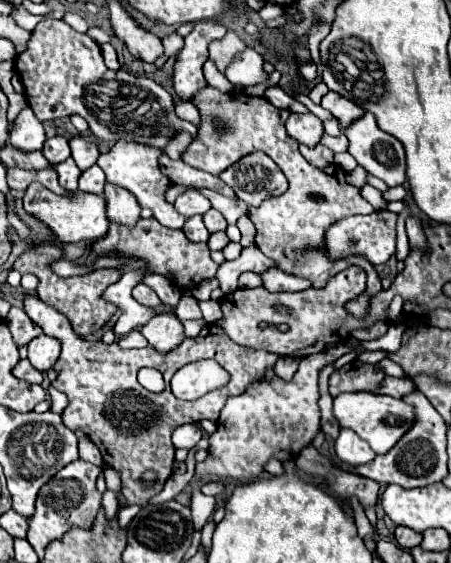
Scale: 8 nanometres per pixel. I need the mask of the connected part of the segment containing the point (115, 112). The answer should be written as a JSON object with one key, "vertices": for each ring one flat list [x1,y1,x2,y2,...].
{"vertices":[[42,19,36,25,36,29,32,31,28,49,16,57,16,73,24,83,24,89,26,89,24,95,28,99,28,105,34,109,34,114,41,122,58,119,58,117,82,115,90,123,90,131,100,141,118,141,122,137,126,141,148,143,158,149,164,149,164,145,170,141,176,129,186,129,192,135,196,135,194,123,182,121,176,117,172,97,162,85,154,83,148,77,132,75,128,71,106,69,98,43,92,41,88,35,70,29,70,25,66,25,60,19]]}

